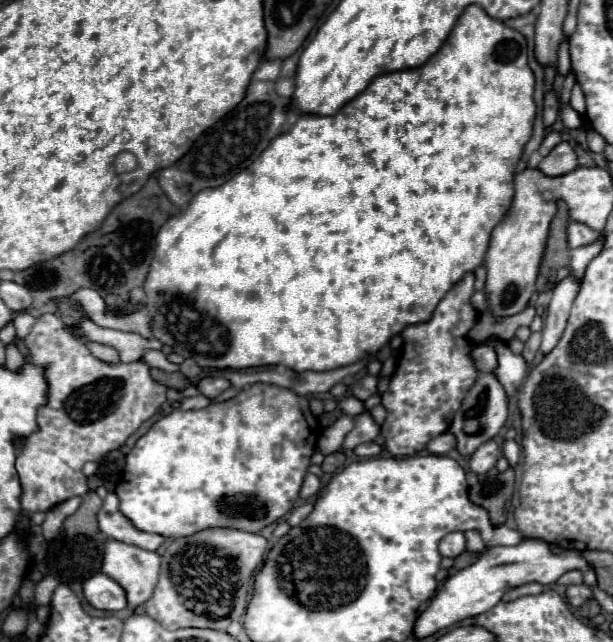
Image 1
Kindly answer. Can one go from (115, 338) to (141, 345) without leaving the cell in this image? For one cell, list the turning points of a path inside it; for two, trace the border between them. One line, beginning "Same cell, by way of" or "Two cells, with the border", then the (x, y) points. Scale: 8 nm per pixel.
Same cell, by way of (128, 344)

